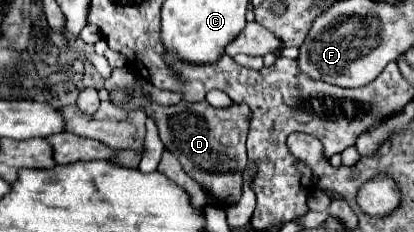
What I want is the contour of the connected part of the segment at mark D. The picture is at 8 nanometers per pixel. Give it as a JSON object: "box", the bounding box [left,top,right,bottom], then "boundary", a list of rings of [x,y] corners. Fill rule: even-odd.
{"box":[103,67,251,207],"boundary":[[[123,67],[115,69],[111,77],[103,85],[109,93],[115,89],[123,89],[129,93],[129,99],[123,103],[123,109],[137,109],[143,107],[151,119],[157,121],[159,135],[163,145],[175,153],[185,167],[185,173],[195,179],[203,189],[209,191],[215,199],[225,203],[229,207],[231,203],[239,201],[243,193],[243,171],[245,171],[245,139],[249,132],[249,121],[251,121],[251,111],[245,104],[233,104],[225,109],[211,107],[207,101],[201,103],[187,103],[181,101],[177,105],[159,105],[145,97],[145,91],[137,85],[133,71]]]}

